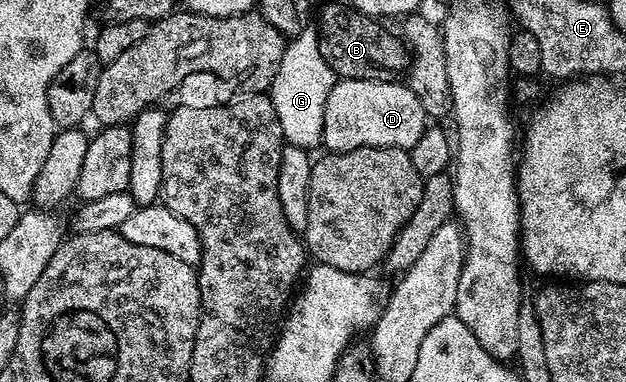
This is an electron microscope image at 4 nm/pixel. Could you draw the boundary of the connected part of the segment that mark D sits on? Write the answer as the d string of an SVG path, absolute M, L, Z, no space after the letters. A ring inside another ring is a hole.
M364 79L335 80L332 91L328 95L328 103L324 103L324 127L322 128L323 146L331 153L343 153L360 147L392 147L409 151L428 128L428 114L422 100L412 92L409 84L397 85L397 80L365 81Z

